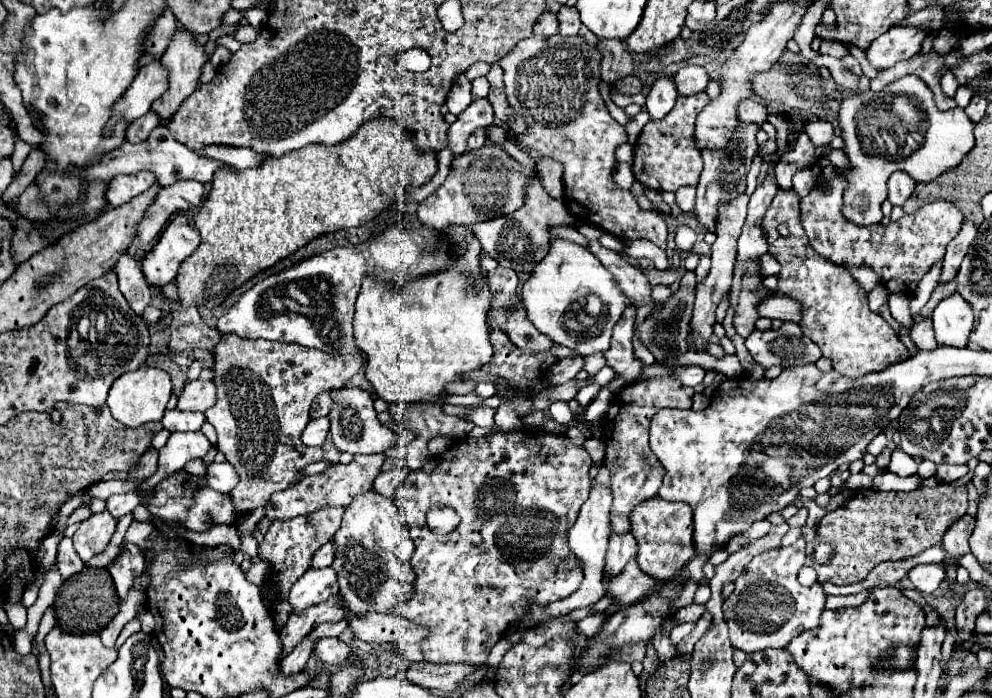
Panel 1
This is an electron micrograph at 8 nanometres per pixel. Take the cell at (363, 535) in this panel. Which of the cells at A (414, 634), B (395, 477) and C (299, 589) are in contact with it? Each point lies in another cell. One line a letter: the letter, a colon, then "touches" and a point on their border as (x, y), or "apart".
A: touches (369, 611)
B: touches (381, 495)
C: touches (337, 578)

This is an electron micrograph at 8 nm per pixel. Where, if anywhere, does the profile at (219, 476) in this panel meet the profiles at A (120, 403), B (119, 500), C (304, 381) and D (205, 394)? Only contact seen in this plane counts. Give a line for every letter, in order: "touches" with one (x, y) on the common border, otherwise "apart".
A: apart
B: apart
C: touches (236, 473)
D: apart

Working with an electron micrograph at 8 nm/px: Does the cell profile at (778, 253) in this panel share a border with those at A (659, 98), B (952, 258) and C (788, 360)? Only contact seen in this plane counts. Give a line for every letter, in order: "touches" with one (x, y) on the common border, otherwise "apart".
A: apart
B: apart
C: touches (811, 339)

